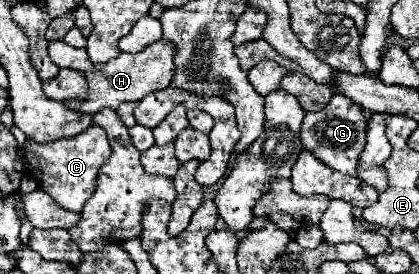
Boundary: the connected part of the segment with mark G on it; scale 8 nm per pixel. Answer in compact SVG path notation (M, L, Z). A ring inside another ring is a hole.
M333 94L329 104L321 112L305 114L305 120L301 124L303 146L333 170L353 176L357 176L355 168L357 168L359 152L363 152L365 132L367 132L367 120L363 120L363 108L347 100L347 96L343 94Z

